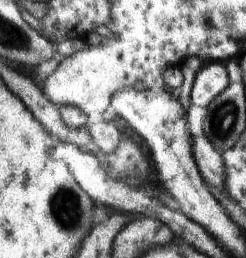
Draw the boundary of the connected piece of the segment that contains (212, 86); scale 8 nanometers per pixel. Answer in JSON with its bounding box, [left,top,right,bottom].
[190,62,229,106]

